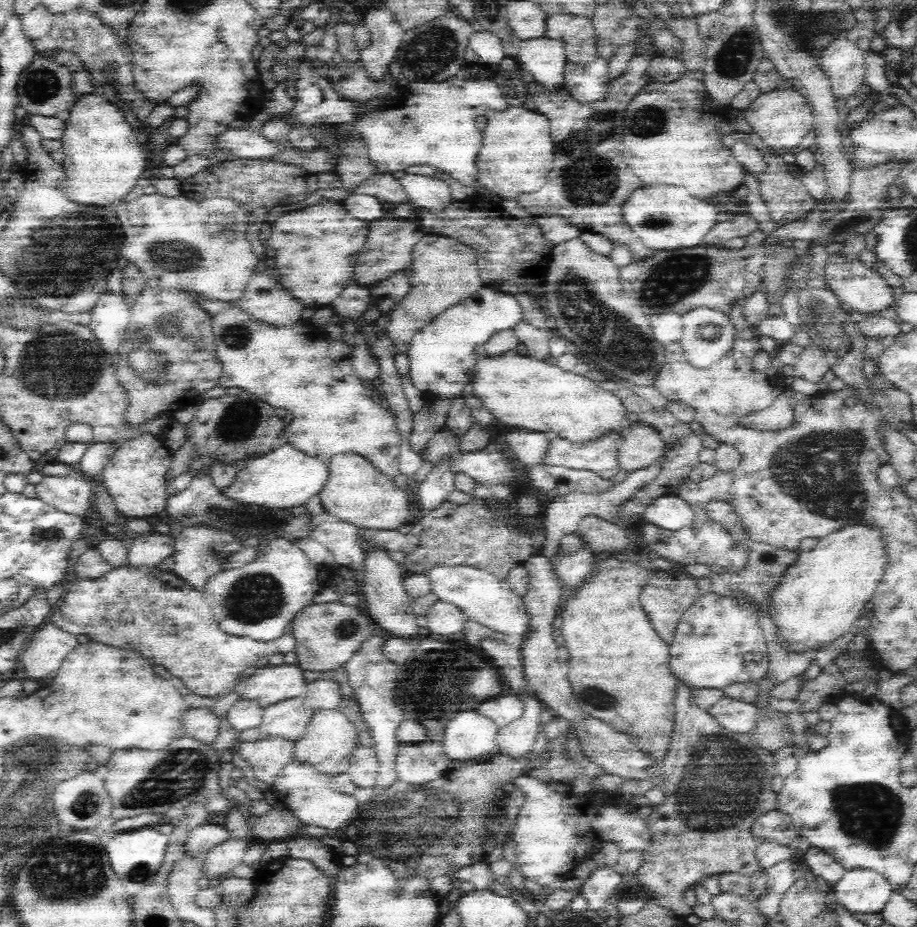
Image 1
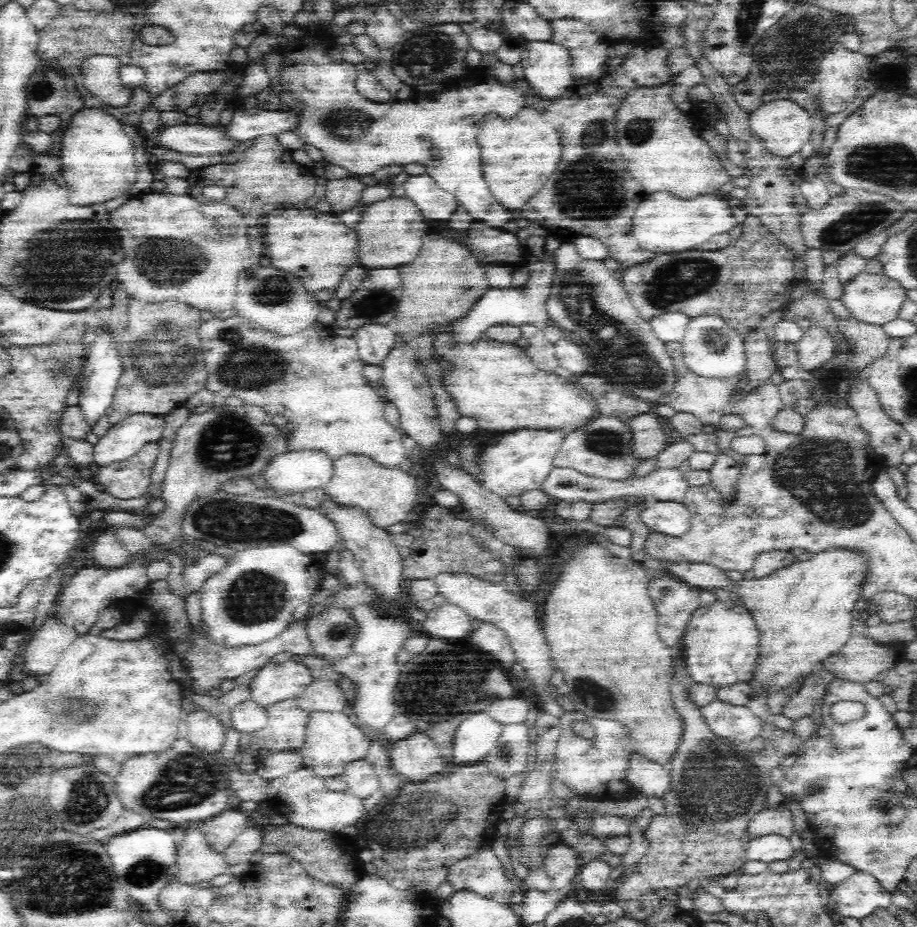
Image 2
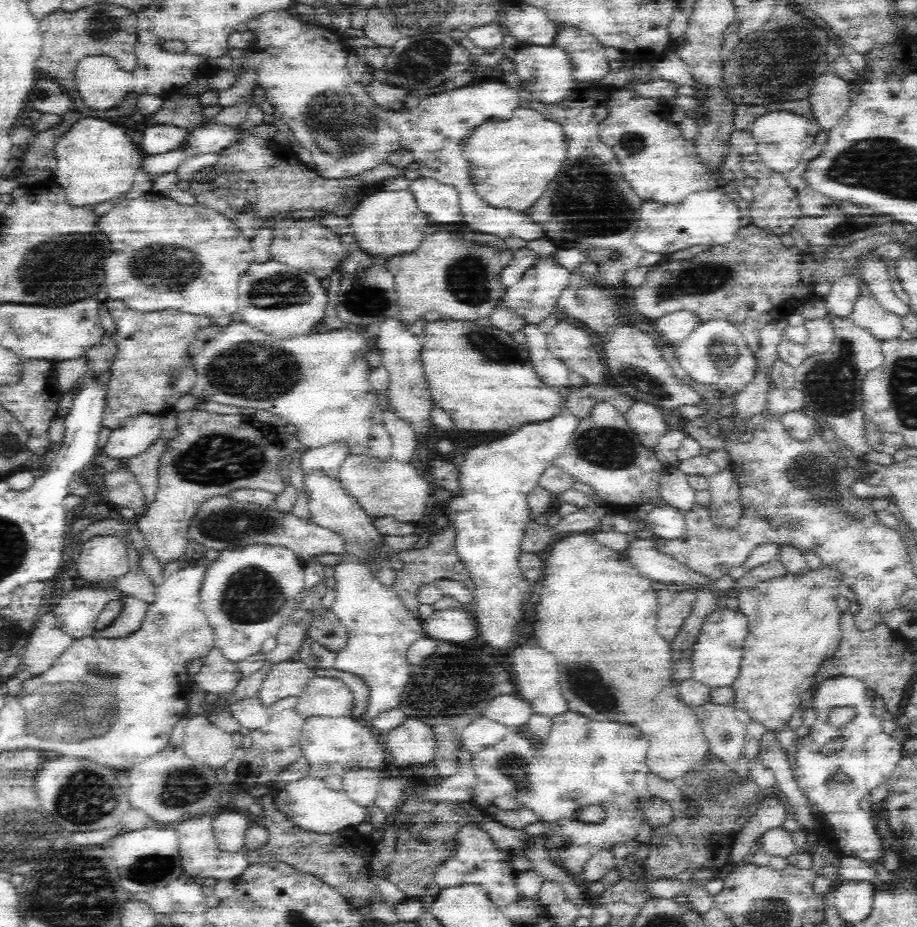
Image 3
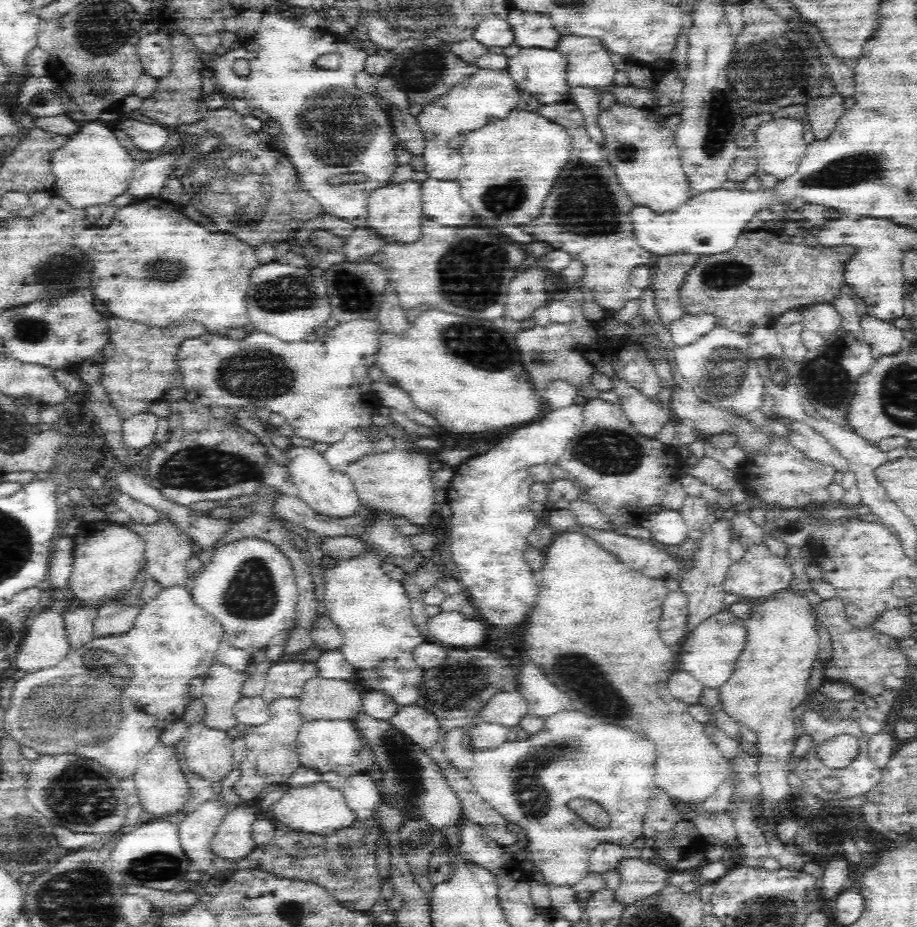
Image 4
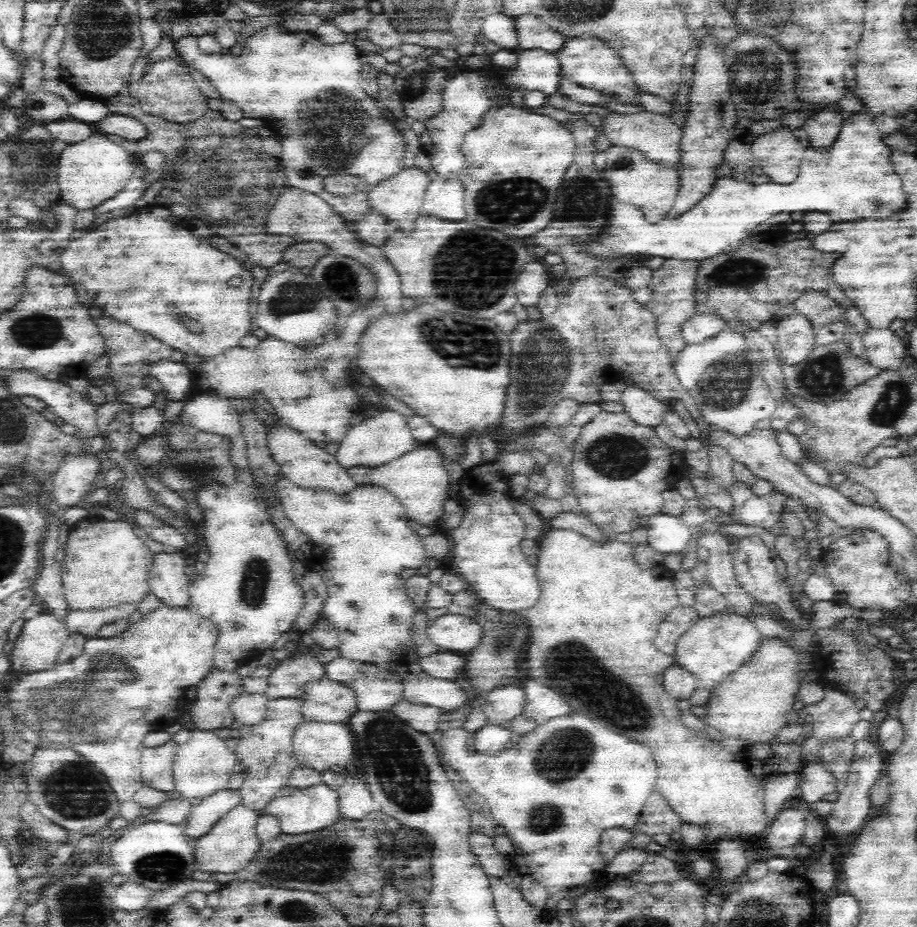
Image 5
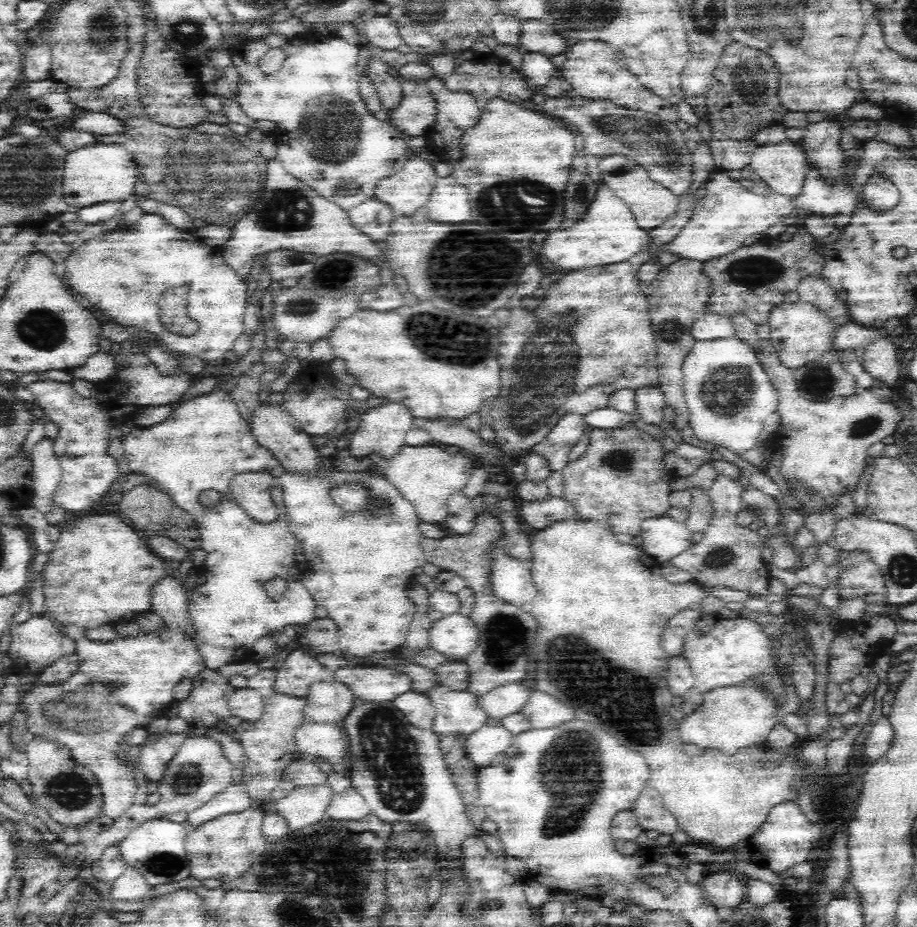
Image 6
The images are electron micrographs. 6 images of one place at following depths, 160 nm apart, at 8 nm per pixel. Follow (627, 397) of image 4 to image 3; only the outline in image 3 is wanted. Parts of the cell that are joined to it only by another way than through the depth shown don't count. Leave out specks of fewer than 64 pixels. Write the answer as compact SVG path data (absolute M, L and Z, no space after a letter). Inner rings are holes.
M638 401L623 416L628 427L638 436L640 444L654 449L660 439L670 430L666 426L663 413L663 410L652 404Z

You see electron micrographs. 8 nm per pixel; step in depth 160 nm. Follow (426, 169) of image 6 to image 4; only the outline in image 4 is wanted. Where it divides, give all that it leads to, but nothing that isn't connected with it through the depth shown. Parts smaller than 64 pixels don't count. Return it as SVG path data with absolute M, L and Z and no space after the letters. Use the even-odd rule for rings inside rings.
M412 179L402 184L388 184L377 188L368 198L364 227L388 243L416 242L422 234L422 224L426 219L423 214L421 194L421 183Z

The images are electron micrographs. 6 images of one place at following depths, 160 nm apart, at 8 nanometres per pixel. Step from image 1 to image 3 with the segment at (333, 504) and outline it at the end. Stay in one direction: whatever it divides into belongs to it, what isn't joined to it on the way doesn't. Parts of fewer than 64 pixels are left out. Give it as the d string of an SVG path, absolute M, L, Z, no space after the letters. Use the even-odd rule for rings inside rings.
M350 455L344 460L336 480L375 520L392 518L396 522L415 523L424 516L427 504L432 502L433 487L428 478L418 474L415 462L406 464L393 457L381 462L367 455Z

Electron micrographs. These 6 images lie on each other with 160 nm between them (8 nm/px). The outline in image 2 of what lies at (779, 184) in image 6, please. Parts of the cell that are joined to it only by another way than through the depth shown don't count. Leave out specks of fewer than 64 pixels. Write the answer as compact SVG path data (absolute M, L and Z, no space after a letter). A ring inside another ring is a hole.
M779 98L770 102L762 103L749 116L750 132L754 137L764 143L770 154L778 157L789 158L796 154L805 144L811 142L813 133L813 118L809 110L801 103L791 98Z

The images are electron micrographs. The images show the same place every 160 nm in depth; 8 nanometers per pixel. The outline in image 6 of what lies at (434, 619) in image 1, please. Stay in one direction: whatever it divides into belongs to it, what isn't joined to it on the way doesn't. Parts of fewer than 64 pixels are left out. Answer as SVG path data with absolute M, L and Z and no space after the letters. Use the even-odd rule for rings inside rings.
M458 612L433 622L428 644L447 659L464 660L477 647L479 637L474 621Z

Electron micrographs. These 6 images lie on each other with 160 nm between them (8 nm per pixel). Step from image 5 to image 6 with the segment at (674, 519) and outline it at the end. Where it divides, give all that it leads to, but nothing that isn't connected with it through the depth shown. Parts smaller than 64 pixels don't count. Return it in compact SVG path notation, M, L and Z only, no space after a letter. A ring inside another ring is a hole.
M667 514L649 518L641 525L644 542L640 549L664 565L693 546L692 536L685 523L678 522Z

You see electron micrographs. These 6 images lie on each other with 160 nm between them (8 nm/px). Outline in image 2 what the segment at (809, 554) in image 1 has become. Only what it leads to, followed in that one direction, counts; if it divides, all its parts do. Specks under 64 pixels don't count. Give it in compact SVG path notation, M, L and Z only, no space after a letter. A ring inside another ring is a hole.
M830 547L811 555L808 560L796 561L775 570L772 574L759 579L729 580L724 571L706 563L671 562L646 558L641 563L650 570L664 570L676 575L680 580L701 590L722 588L729 590L733 596L740 597L744 606L753 614L760 630L760 656L754 680L750 685L760 694L766 691L768 696L787 687L790 683L798 682L800 678L809 676L830 655L834 655L850 640L853 629L852 610L855 610L856 600L862 597L862 586L869 577L869 558L853 547Z

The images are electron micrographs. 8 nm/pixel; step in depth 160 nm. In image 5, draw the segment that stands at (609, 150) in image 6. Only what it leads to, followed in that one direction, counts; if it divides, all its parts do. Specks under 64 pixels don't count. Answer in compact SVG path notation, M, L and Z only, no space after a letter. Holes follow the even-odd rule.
M650 111L634 114L617 114L614 112L614 114L608 114L606 118L600 117L600 120L601 130L612 145L640 149L645 155L662 163L662 165L674 165L676 169L679 168L681 127L673 123L670 117Z

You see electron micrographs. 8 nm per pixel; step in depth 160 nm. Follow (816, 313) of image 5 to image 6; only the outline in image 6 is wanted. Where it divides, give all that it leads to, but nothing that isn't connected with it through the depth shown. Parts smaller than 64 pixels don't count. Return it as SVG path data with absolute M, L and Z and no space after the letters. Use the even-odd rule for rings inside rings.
M821 276L806 277L794 291L793 298L799 299L815 306L827 318L842 323L848 319L848 307L845 301L836 297L837 291L833 289Z

